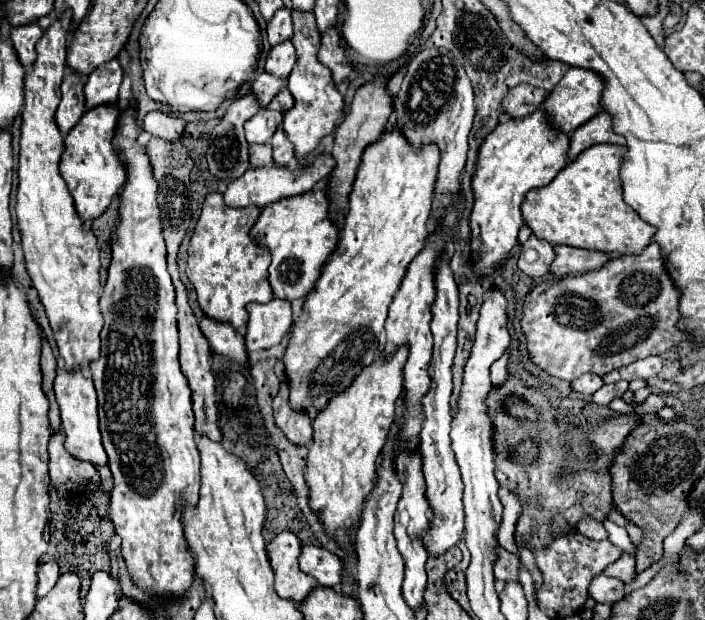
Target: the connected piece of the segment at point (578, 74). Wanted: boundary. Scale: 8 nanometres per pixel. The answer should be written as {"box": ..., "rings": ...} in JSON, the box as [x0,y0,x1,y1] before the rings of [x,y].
{"box":[543,67,603,133],"rings":[[[571,67],[545,99],[543,111],[553,115],[561,131],[571,133],[601,109],[601,93],[603,79],[597,73]]]}

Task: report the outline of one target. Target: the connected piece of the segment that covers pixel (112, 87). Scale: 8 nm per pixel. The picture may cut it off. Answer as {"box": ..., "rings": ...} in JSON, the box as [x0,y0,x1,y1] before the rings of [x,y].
{"box":[85,59,123,109],"rings":[[[117,59],[109,61],[103,69],[93,71],[85,81],[85,105],[87,109],[99,105],[115,105],[119,97],[119,85],[123,79],[123,71]]]}

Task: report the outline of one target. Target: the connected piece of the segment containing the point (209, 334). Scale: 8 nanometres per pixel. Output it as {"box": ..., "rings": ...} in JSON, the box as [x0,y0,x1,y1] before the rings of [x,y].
{"box":[201,317,249,365],"rings":[[[203,317],[201,331],[209,339],[209,345],[215,353],[225,355],[227,359],[239,365],[249,365],[249,357],[245,351],[245,339],[237,335],[237,331],[229,323],[215,323],[213,319]]]}

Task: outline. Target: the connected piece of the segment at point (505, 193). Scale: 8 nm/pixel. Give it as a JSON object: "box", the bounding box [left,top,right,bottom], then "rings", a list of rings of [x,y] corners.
{"box":[469,109,569,277],"rings":[[[541,109],[527,117],[499,123],[497,129],[485,137],[477,151],[477,165],[471,179],[473,209],[469,227],[477,277],[491,275],[509,257],[517,245],[517,233],[523,227],[521,203],[525,193],[553,181],[553,177],[567,165],[567,149],[569,135],[551,129],[547,115]]]}

